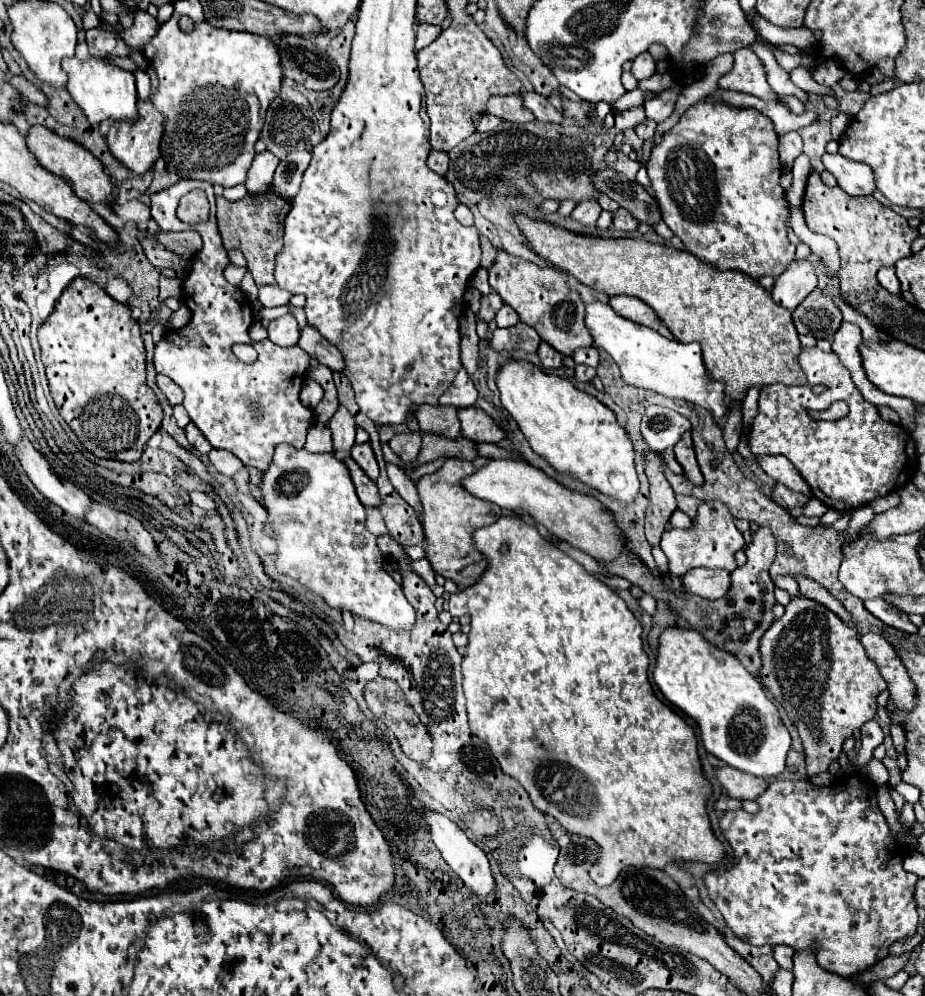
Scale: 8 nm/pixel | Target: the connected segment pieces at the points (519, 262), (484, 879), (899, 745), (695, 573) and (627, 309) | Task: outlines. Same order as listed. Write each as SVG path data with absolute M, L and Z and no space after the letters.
M498 250L498 258L488 272L490 286L500 294L504 304L512 306L518 312L520 320L532 326L552 348L556 348L564 356L570 356L576 348L592 346L590 330L584 324L584 302L576 290L568 288L566 272L552 266L542 268L534 262L506 254L504 250Z
M426 808L424 810L424 818L426 818L426 824L428 824L428 830L430 830L430 836L432 836L432 842L436 844L436 848L440 850L442 858L448 862L448 866L460 876L460 880L476 894L484 896L484 894L492 894L496 890L496 882L494 882L494 876L490 872L490 864L488 864L488 858L486 854L458 828L458 824L454 824L452 820L448 820L444 814L438 814L436 810L432 808Z
M892 724L890 734L892 734L892 740L894 740L894 748L896 748L896 752L898 752L898 754L904 754L904 744L906 744L904 730L902 730L898 724Z
M694 568L682 576L682 584L686 592L698 594L702 598L722 598L730 590L730 572L728 570L710 570L710 568Z
M612 296L608 300L608 304L614 308L614 312L618 316L624 316L636 324L642 324L642 326L648 326L648 328L660 332L666 338L672 338L670 330L664 326L664 322L660 322L658 314L646 302L632 298L632 296Z

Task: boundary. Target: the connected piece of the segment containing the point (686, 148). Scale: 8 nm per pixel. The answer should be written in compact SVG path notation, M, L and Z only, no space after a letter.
M704 96L692 104L680 116L678 124L662 136L662 142L652 148L646 170L664 222L684 242L684 250L700 262L712 264L718 270L738 270L758 280L762 276L776 278L794 260L794 244L786 236L790 206L780 186L782 164L778 160L778 134L772 120L756 108L736 108Z

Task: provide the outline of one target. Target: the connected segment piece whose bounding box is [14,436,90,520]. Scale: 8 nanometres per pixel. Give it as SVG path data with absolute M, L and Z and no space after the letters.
M22 436L18 440L18 446L14 448L16 456L20 458L20 464L24 468L24 472L28 474L28 478L32 480L32 484L54 504L58 504L62 510L70 512L72 516L84 520L84 512L86 506L90 504L90 498L72 482L60 480L50 464L44 460L44 456L32 446L32 442Z

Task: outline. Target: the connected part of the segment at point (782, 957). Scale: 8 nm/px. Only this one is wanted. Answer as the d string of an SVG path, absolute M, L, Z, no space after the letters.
M774 946L774 960L778 962L780 968L792 970L792 956L794 956L794 948L790 948L790 946Z

